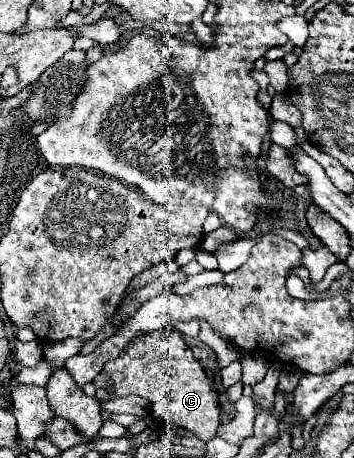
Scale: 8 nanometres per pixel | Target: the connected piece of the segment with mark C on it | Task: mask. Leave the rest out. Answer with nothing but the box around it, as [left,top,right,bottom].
[105,329,221,441]

